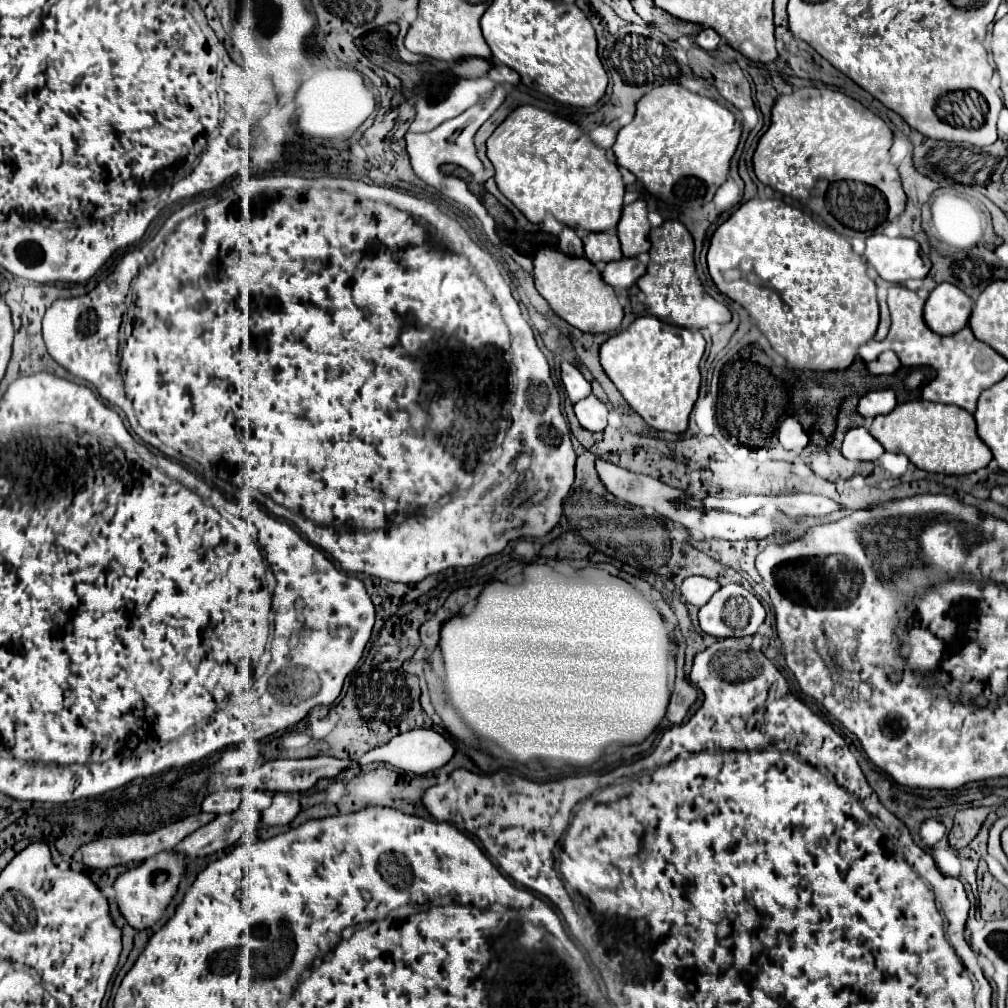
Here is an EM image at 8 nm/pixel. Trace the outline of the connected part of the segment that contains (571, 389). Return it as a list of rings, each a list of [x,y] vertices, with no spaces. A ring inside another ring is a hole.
[[[562,363],[562,383],[566,389],[566,395],[570,397],[572,403],[578,403],[580,399],[586,399],[592,393],[590,383],[584,379],[584,375],[578,371],[576,365],[572,363]]]

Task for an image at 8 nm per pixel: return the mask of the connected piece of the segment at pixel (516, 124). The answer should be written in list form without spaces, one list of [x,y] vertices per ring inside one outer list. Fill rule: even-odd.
[[[522,105],[514,109],[490,135],[486,143],[486,155],[496,169],[496,185],[502,195],[514,203],[516,209],[524,213],[530,223],[542,223],[544,215],[554,215],[560,223],[576,231],[608,231],[614,229],[622,213],[624,183],[618,165],[608,157],[608,153],[594,145],[582,129],[566,119],[554,117],[532,105]]]

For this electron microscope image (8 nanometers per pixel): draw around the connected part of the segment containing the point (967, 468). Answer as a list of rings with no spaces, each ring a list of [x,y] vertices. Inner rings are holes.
[[[930,401],[902,403],[888,415],[878,415],[870,425],[870,435],[878,439],[886,451],[904,453],[918,469],[930,473],[968,475],[984,469],[992,461],[990,449],[976,433],[974,417],[956,405]]]

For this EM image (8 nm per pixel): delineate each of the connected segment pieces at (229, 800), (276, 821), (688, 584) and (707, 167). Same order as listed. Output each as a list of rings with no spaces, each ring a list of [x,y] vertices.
[[[216,791],[202,801],[202,811],[224,815],[236,811],[238,805],[240,805],[240,791]]]
[[[276,793],[274,801],[268,809],[260,813],[260,821],[264,825],[288,825],[300,811],[300,803],[294,795]]]
[[[688,577],[684,579],[684,583],[680,585],[680,593],[684,597],[686,603],[694,605],[694,607],[702,607],[710,601],[710,597],[720,589],[718,581],[714,579],[706,579],[706,577]]]
[[[682,85],[656,87],[638,101],[638,111],[626,127],[620,129],[616,143],[612,145],[616,163],[638,177],[638,181],[664,203],[680,207],[700,207],[712,201],[716,189],[728,179],[730,159],[738,147],[742,133],[740,121],[714,99],[692,93]]]

